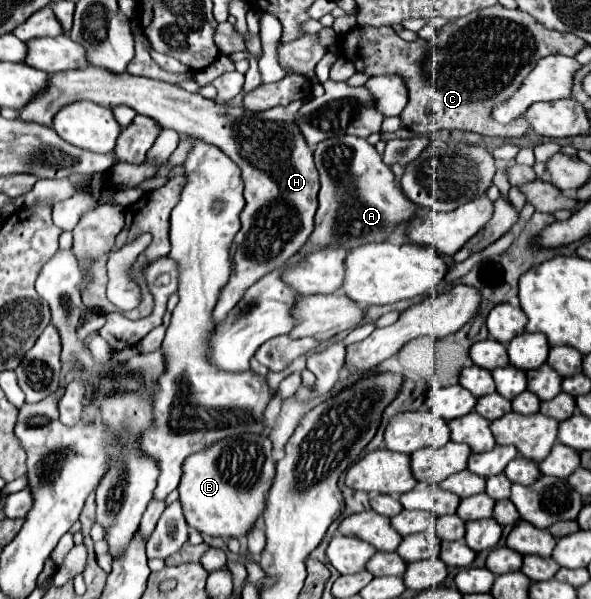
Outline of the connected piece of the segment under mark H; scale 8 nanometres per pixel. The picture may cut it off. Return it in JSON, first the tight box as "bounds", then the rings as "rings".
{"bounds":[18,66,320,322],"rings":[[[88,66],[84,70],[66,70],[66,72],[52,74],[48,78],[48,82],[46,82],[46,88],[40,94],[36,94],[36,98],[32,98],[20,110],[18,118],[24,120],[24,122],[50,126],[56,110],[60,110],[60,106],[64,106],[68,102],[74,102],[74,100],[92,100],[92,102],[96,102],[100,106],[106,106],[106,108],[114,108],[114,106],[120,106],[120,104],[130,106],[138,114],[154,118],[164,128],[172,128],[178,134],[196,136],[196,138],[200,138],[204,142],[210,142],[210,144],[218,146],[230,160],[234,160],[240,166],[242,178],[244,178],[246,206],[244,206],[244,210],[240,214],[242,228],[234,236],[232,248],[230,248],[234,274],[230,274],[228,284],[220,290],[218,302],[216,302],[214,312],[212,312],[212,318],[216,322],[220,322],[220,320],[224,320],[228,316],[228,312],[238,304],[238,300],[244,296],[244,292],[254,282],[258,282],[268,272],[284,268],[286,262],[308,242],[308,238],[310,238],[310,234],[314,230],[314,214],[318,210],[320,182],[318,182],[318,170],[316,170],[314,160],[312,160],[312,150],[304,142],[304,136],[302,136],[300,128],[294,122],[296,112],[302,106],[300,100],[296,100],[296,102],[292,102],[288,106],[276,106],[276,108],[270,108],[270,110],[264,110],[264,112],[252,112],[252,110],[246,110],[246,108],[212,102],[212,100],[208,100],[208,98],[204,98],[200,94],[190,94],[184,88],[180,88],[176,84],[168,84],[164,80],[132,76],[132,74],[108,74],[108,70],[96,70],[94,66]]]}

